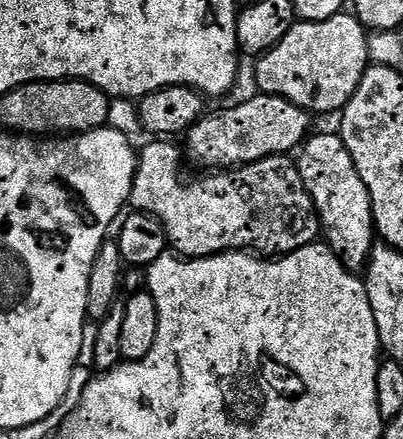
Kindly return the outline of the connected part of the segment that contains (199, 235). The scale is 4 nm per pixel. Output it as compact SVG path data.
M166 138L151 139L151 144L146 149L137 153L138 170L134 175L132 190L128 201L129 207L136 212L146 212L150 216L161 222L164 226L164 234L166 235L167 245L177 255L183 258L197 258L199 256L218 256L221 252L245 252L249 250L254 254L265 254L270 258L286 256L289 252L295 252L298 248L303 248L309 244L315 243L319 239L322 224L318 221L318 211L312 202L312 198L308 194L308 190L304 186L304 178L300 178L300 170L297 163L289 155L276 155L264 157L263 160L254 161L251 164L244 164L241 167L233 167L229 170L218 170L213 174L202 174L199 180L190 180L186 184L186 180L182 177L182 164L184 165L183 149L177 148L177 143L171 142Z

